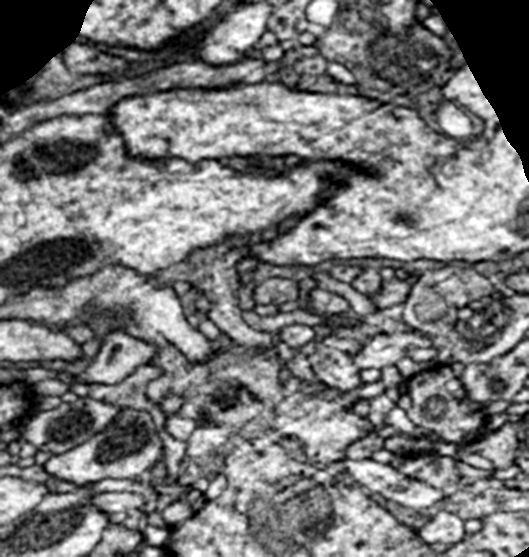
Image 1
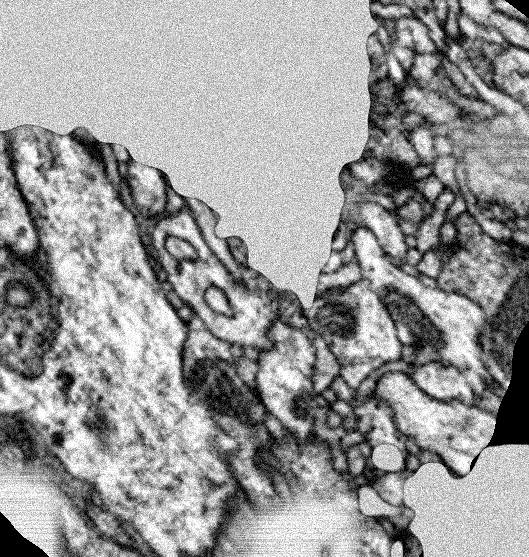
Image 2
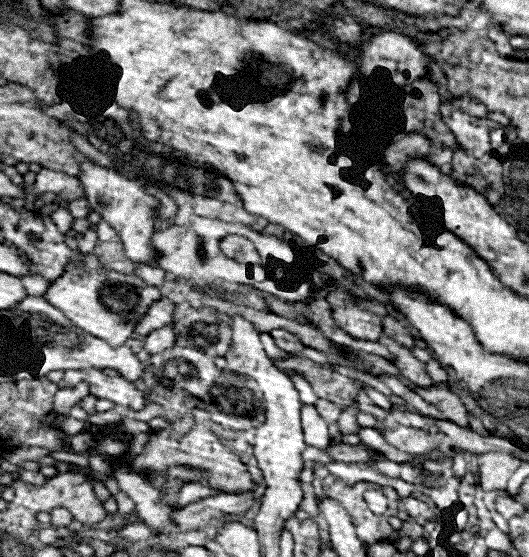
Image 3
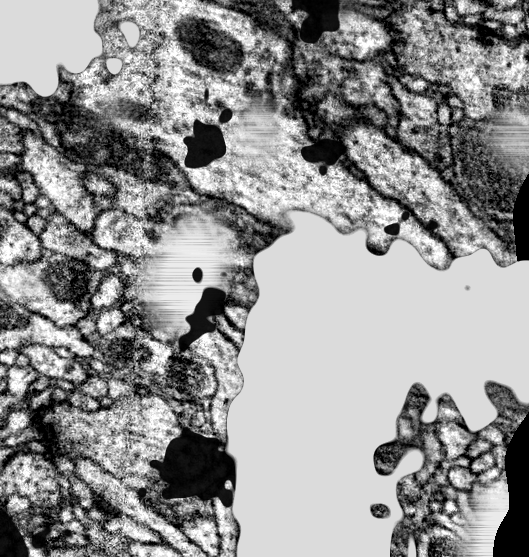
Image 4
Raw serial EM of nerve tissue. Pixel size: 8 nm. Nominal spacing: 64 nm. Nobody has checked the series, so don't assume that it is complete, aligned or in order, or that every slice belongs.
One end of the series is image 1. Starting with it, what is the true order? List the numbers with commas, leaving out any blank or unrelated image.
1, 4, 3, 2

